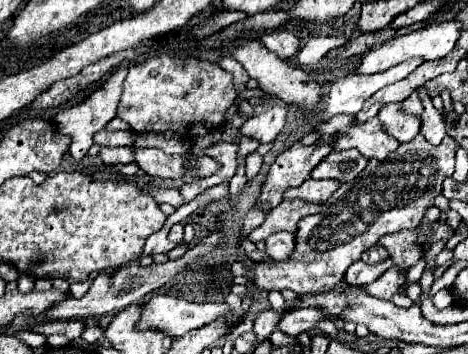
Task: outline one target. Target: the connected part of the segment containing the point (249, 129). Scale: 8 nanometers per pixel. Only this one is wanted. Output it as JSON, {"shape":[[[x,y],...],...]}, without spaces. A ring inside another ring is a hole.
{"shape":[[[277,104],[273,108],[269,108],[263,114],[257,114],[253,118],[249,118],[243,126],[241,132],[245,136],[253,136],[257,138],[261,144],[273,142],[275,136],[283,130],[285,126],[285,116],[287,116],[287,108],[283,104]]]}

